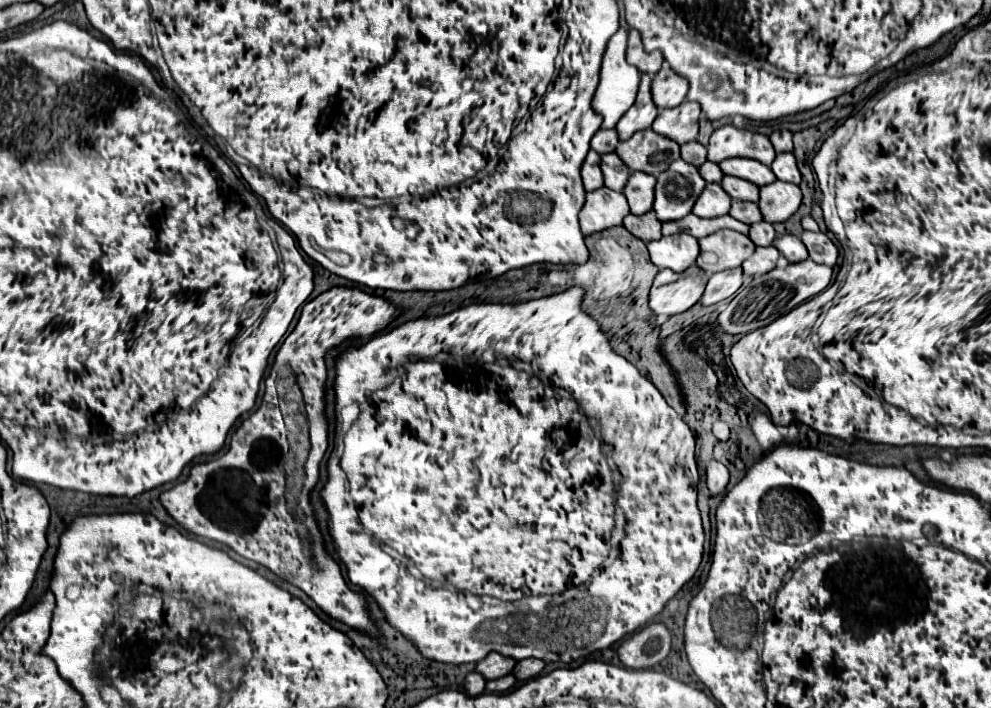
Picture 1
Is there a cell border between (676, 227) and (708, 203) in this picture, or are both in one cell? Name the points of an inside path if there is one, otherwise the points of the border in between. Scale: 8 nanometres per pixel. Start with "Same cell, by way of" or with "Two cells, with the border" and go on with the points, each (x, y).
Two cells, with the border (691, 213), (694, 213), (697, 217), (707, 219), (717, 218), (729, 213)

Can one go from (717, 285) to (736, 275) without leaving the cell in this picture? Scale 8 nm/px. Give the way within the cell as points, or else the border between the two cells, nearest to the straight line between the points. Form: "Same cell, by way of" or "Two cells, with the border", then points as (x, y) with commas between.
Same cell, by way of (726, 281)

